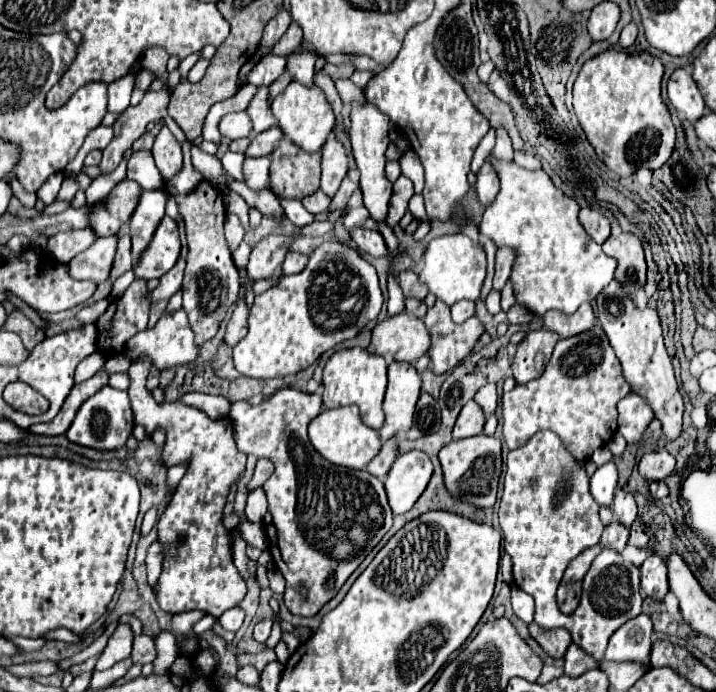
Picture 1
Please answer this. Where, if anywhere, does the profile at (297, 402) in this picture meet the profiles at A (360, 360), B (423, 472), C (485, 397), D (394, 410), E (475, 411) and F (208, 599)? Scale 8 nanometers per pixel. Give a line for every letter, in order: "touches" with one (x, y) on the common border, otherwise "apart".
A: touches (321, 400)
B: touches (387, 498)
C: apart
D: apart
E: apart
F: touches (234, 437)

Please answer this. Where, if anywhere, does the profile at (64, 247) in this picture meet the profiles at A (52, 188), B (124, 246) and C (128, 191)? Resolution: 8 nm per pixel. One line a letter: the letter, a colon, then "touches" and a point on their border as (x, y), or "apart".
A: apart
B: apart
C: touches (93, 231)

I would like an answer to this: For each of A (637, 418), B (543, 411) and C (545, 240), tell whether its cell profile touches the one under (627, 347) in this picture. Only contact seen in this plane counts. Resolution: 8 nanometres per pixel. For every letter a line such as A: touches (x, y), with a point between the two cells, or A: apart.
A: touches (645, 401)
B: touches (615, 355)
C: touches (603, 290)

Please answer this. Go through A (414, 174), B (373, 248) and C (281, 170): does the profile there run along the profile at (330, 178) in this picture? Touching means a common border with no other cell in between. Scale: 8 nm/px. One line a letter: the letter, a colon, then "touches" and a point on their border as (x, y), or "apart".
A: apart
B: apart
C: touches (320, 169)

